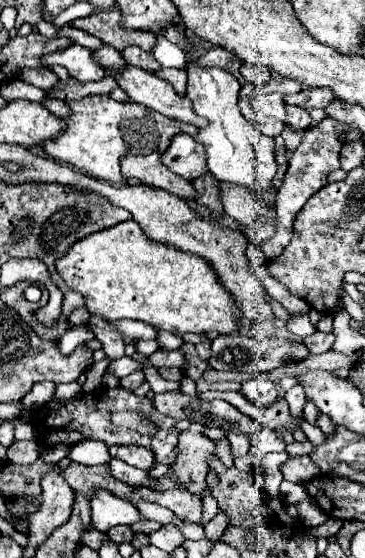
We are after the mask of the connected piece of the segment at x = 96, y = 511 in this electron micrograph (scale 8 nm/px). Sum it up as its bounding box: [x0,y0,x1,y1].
[90,490,140,532]

